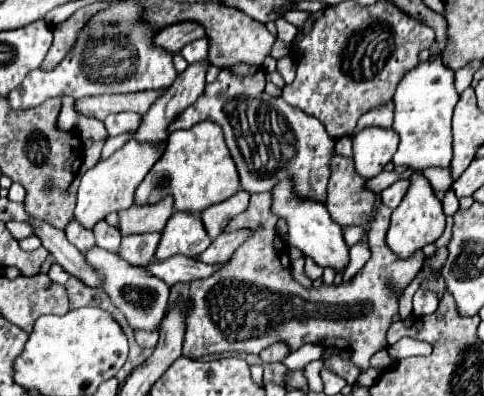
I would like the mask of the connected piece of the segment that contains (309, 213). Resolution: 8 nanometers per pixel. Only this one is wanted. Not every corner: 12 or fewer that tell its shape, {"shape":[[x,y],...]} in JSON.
{"shape":[[273,189],[287,243],[323,269],[345,271],[349,247],[323,203]]}

